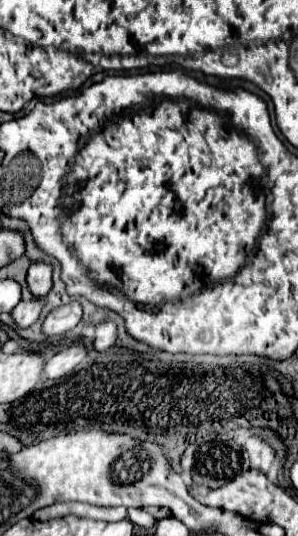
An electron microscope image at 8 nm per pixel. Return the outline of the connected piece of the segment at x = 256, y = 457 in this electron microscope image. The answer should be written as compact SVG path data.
M252 436L245 444L249 454L250 469L257 469L261 473L269 473L273 463L273 449L259 437Z

